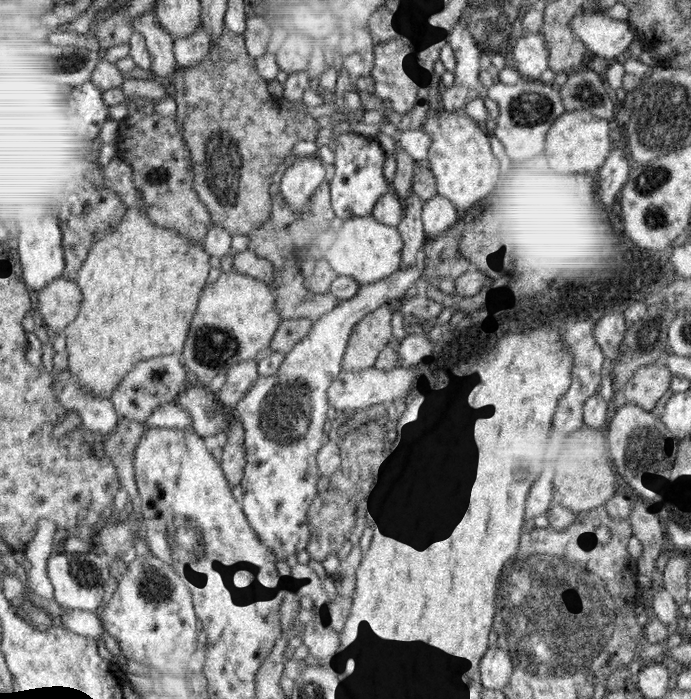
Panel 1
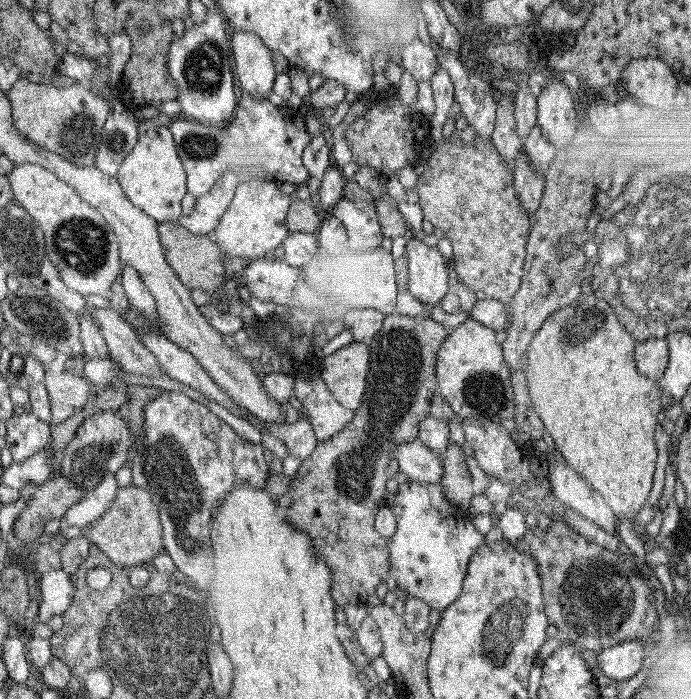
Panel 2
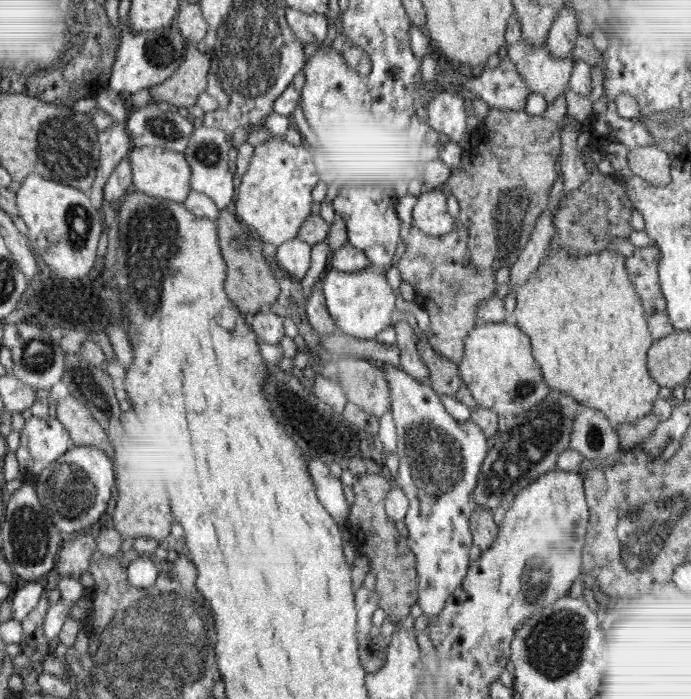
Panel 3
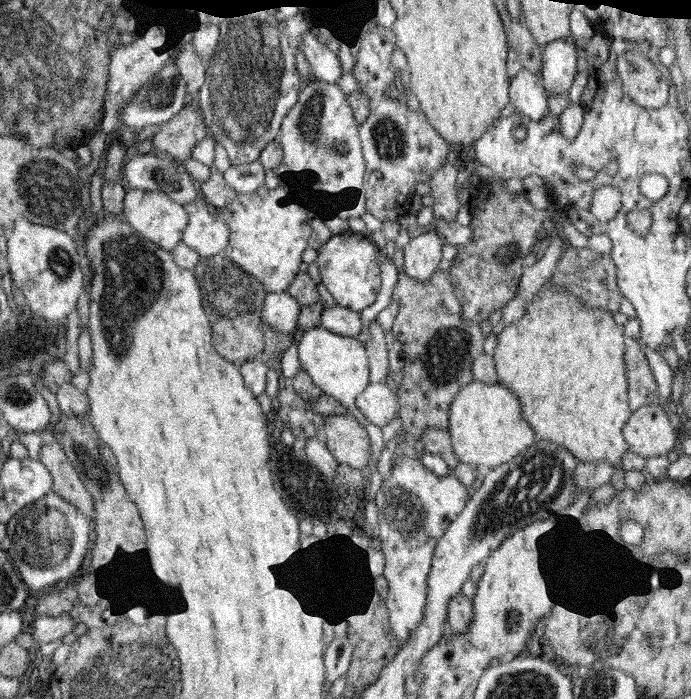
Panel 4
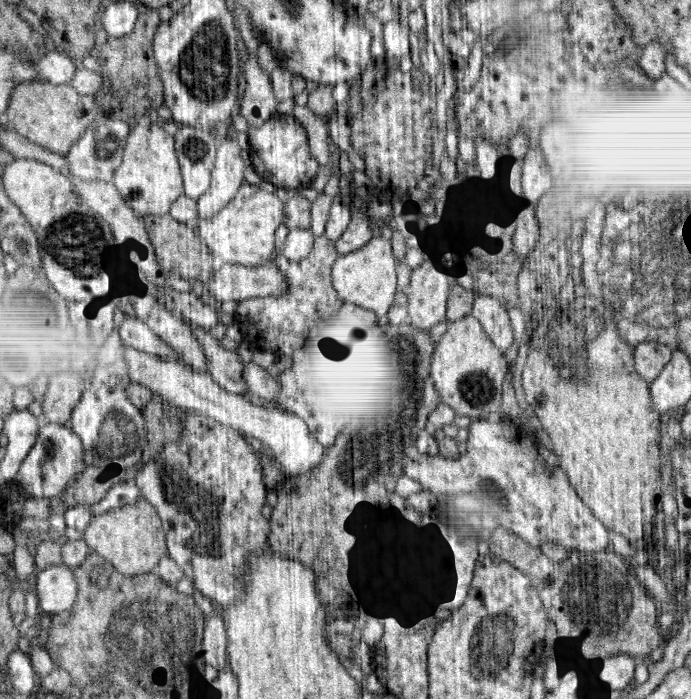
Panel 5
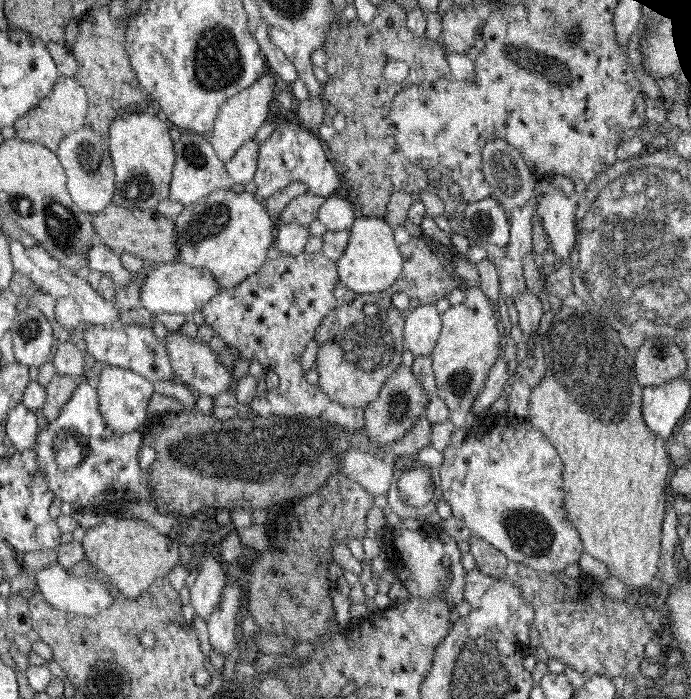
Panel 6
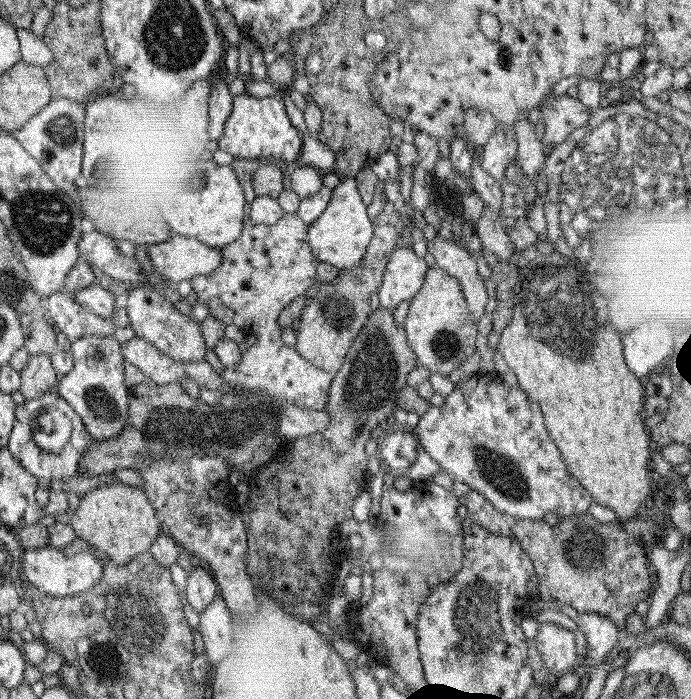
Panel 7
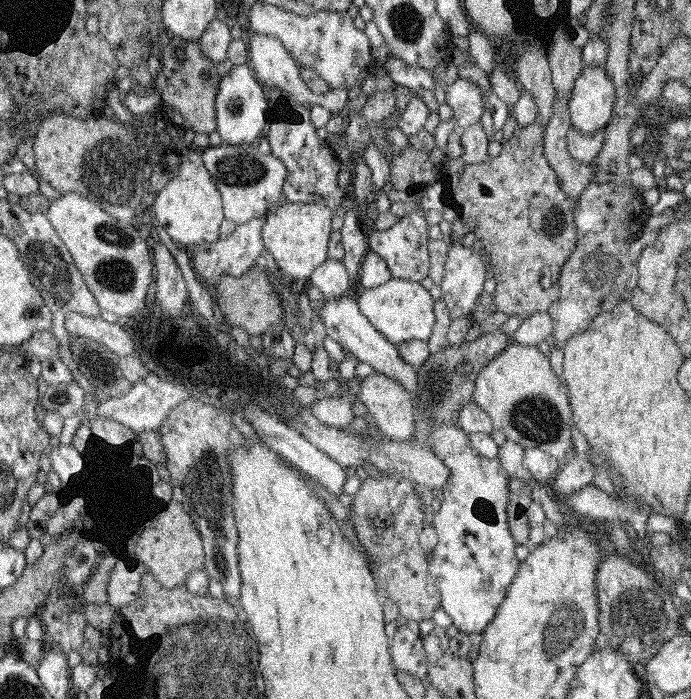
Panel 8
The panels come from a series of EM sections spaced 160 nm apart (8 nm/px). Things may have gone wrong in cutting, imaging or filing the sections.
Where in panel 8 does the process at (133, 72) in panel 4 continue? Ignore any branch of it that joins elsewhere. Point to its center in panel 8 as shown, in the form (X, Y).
(190, 7)

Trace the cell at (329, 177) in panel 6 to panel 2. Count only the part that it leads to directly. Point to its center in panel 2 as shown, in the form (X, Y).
(276, 137)

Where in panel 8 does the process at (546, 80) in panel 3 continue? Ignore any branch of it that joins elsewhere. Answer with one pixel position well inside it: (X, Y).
(585, 150)

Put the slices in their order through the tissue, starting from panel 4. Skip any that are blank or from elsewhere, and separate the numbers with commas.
4, 3, 1, 8, 2, 5, 7, 6

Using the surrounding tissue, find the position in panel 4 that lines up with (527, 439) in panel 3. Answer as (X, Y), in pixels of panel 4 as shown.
(502, 499)

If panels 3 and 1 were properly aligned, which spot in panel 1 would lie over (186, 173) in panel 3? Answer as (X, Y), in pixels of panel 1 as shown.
(548, 138)

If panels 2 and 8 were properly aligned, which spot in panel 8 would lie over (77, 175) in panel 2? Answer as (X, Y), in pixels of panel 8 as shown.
(112, 205)

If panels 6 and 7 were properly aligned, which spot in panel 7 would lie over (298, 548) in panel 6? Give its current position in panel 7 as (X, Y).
(285, 516)

